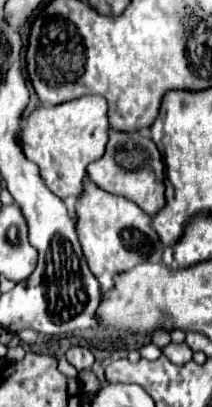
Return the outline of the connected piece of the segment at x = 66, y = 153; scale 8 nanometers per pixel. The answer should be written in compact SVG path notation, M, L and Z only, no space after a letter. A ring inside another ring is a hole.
M82 96L54 108L36 108L20 128L24 156L40 168L44 184L60 198L78 198L82 194L86 166L104 154L106 142L108 118L102 96Z

